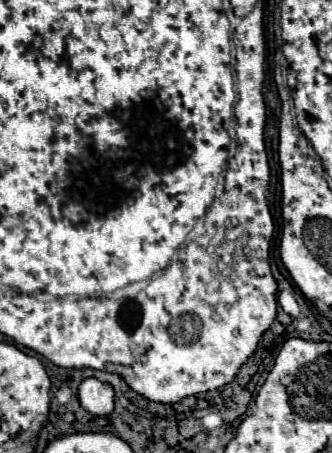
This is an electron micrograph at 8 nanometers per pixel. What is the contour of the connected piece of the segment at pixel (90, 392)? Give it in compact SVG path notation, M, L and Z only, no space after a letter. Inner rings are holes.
M87 377L77 387L77 399L79 399L79 405L91 415L105 417L113 413L115 391L109 383L101 383L95 377Z

